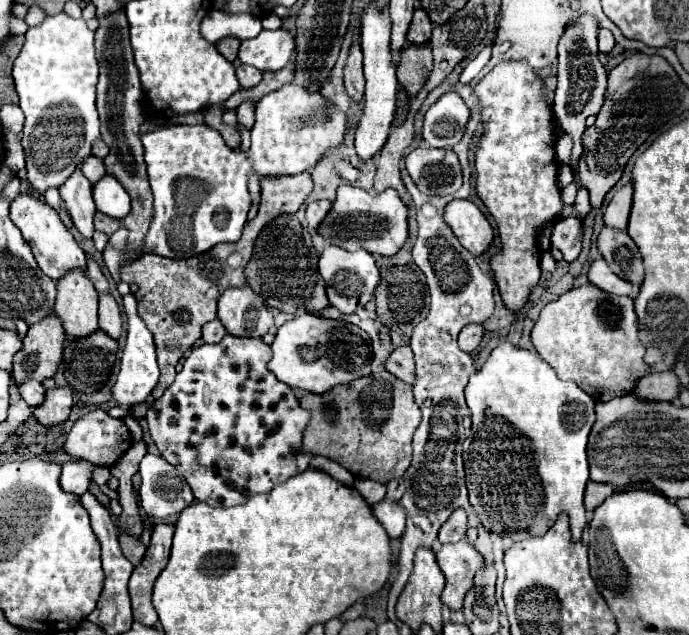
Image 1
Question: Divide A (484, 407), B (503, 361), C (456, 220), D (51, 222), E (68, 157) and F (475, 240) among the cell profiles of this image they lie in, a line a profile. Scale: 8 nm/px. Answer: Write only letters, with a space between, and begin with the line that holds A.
A B
C F
D
E

